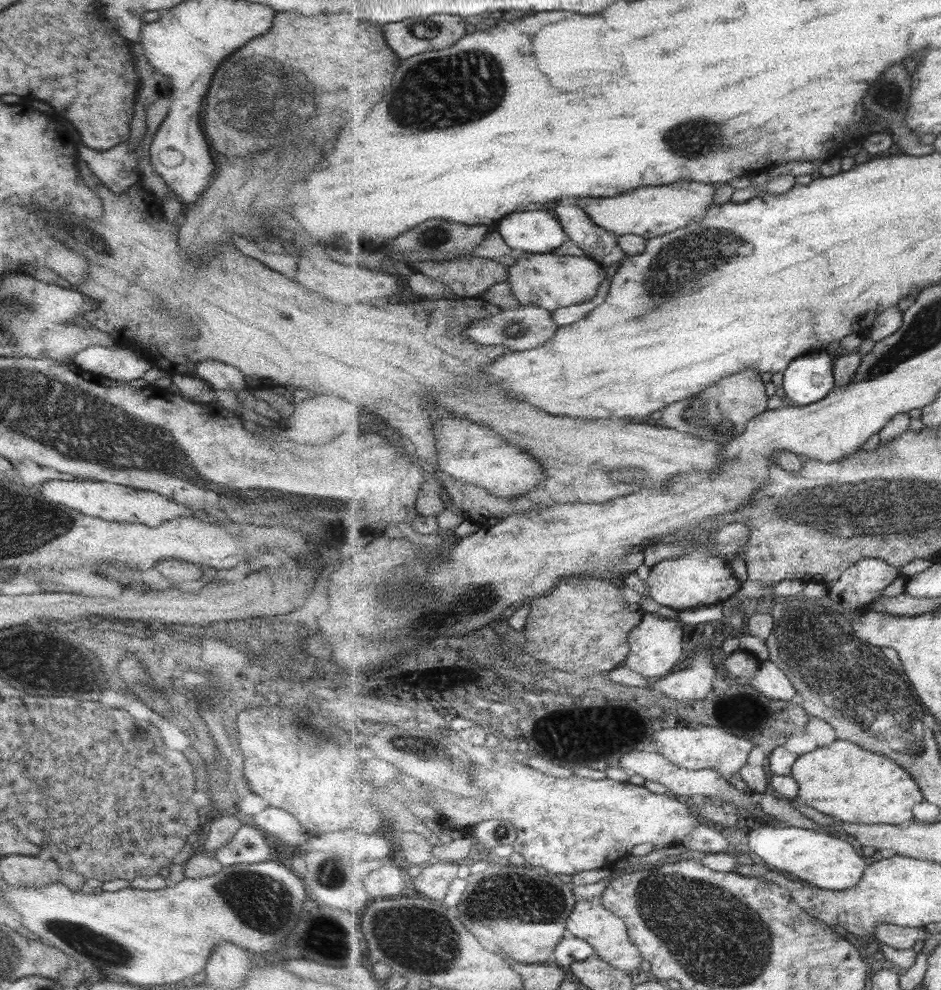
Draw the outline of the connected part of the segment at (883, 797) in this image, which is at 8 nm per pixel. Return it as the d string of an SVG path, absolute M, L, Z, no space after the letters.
M839 738L829 746L800 756L792 777L801 788L801 802L833 815L841 823L904 826L914 821L914 806L925 800L917 781L899 763Z

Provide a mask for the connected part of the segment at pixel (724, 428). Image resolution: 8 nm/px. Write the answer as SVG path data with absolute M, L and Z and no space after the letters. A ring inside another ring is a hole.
M748 368L735 376L720 380L703 394L667 405L667 408L662 411L658 425L726 445L741 436L753 418L767 412L767 404L769 404L769 396L765 392L762 375L756 368Z

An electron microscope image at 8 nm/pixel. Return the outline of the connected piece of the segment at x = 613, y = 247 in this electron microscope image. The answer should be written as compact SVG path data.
M561 204L557 206L557 214L570 240L595 262L611 268L616 262L619 266L627 256L619 246L620 236L593 222L577 204Z

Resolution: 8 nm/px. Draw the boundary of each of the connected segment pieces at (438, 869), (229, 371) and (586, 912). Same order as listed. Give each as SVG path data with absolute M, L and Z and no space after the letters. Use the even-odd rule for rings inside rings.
M432 860L419 875L412 880L417 882L419 890L429 898L443 900L449 894L454 880L459 876L459 862L445 862Z
M215 359L196 362L193 374L204 380L212 389L229 389L237 392L246 388L242 372L238 368Z
M579 899L576 909L571 913L571 918L568 920L568 930L570 934L593 946L595 952L611 966L631 973L639 972L639 966L643 964L644 955L630 939L625 921L613 911L607 910L601 902L594 906L590 901Z

